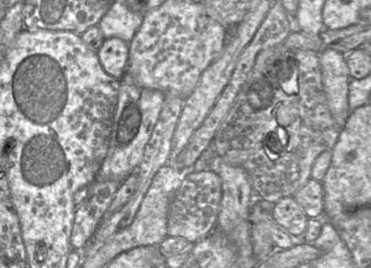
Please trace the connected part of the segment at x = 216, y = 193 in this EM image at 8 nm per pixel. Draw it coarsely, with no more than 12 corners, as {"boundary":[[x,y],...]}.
{"boundary":[[186,171],[169,207],[167,234],[194,244],[216,227],[222,182]]}

